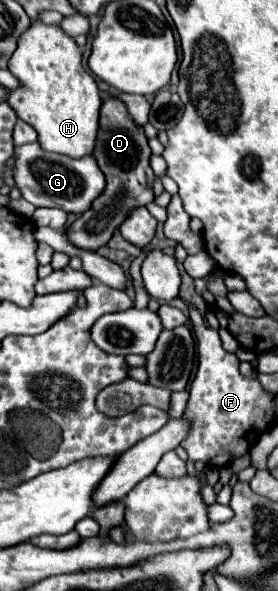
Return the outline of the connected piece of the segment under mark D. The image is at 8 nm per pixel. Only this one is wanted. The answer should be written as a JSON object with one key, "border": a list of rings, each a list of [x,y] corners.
{"border":[[[104,95],[100,107],[100,129],[94,147],[94,159],[98,161],[102,173],[106,175],[106,189],[104,193],[92,203],[94,213],[82,213],[68,229],[66,237],[72,245],[88,251],[96,251],[98,247],[106,245],[118,225],[128,217],[134,207],[148,205],[154,201],[154,173],[150,167],[150,147],[144,135],[144,129],[128,115],[126,105],[114,97]]]}

